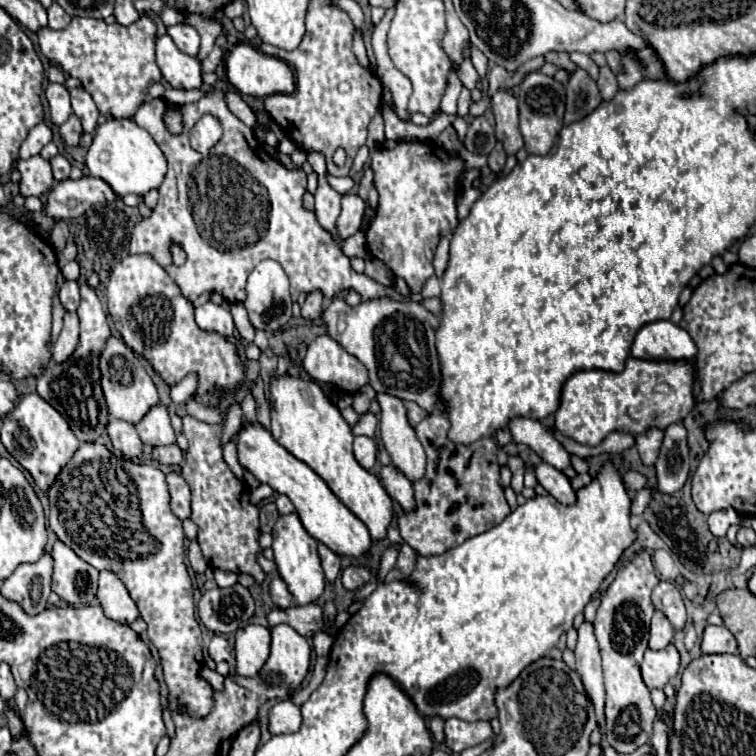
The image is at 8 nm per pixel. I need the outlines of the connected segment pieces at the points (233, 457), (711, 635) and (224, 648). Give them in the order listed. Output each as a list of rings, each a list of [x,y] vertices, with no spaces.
[[[229,441],[224,445],[223,458],[225,462],[228,464],[229,468],[234,473],[234,475],[240,480],[240,482],[243,483],[243,469],[238,461],[236,444],[232,441]]]
[[[708,626],[702,638],[702,652],[704,654],[728,654],[738,652],[736,638],[724,626]]]
[[[214,636],[210,646],[208,646],[208,654],[210,654],[210,658],[214,662],[230,660],[230,646],[228,646],[228,642],[222,636]]]

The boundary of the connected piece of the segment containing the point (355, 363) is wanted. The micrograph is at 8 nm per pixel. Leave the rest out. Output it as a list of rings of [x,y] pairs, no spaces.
[[[326,334],[318,336],[308,346],[304,356],[304,370],[316,382],[332,382],[350,394],[368,384],[368,372],[364,364],[356,356],[342,350]]]

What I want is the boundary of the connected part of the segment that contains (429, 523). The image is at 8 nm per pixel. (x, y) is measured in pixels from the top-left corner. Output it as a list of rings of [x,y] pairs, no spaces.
[[[442,412],[428,414],[416,426],[416,436],[428,456],[426,472],[412,482],[416,508],[412,512],[404,510],[396,518],[404,542],[422,556],[444,554],[446,550],[460,546],[466,538],[500,524],[510,514],[500,484],[500,466],[496,460],[498,446],[494,438],[480,438],[464,446],[448,440],[448,430],[450,420]]]

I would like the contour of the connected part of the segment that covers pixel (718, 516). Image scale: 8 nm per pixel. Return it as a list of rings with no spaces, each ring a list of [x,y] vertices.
[[[728,508],[728,510],[718,510],[718,512],[712,512],[710,516],[708,516],[708,526],[710,526],[710,532],[714,534],[714,536],[726,536],[726,532],[728,532],[728,528],[732,526],[732,524],[738,524],[740,522],[740,516],[738,516],[738,512],[736,510],[732,510],[732,508]]]

